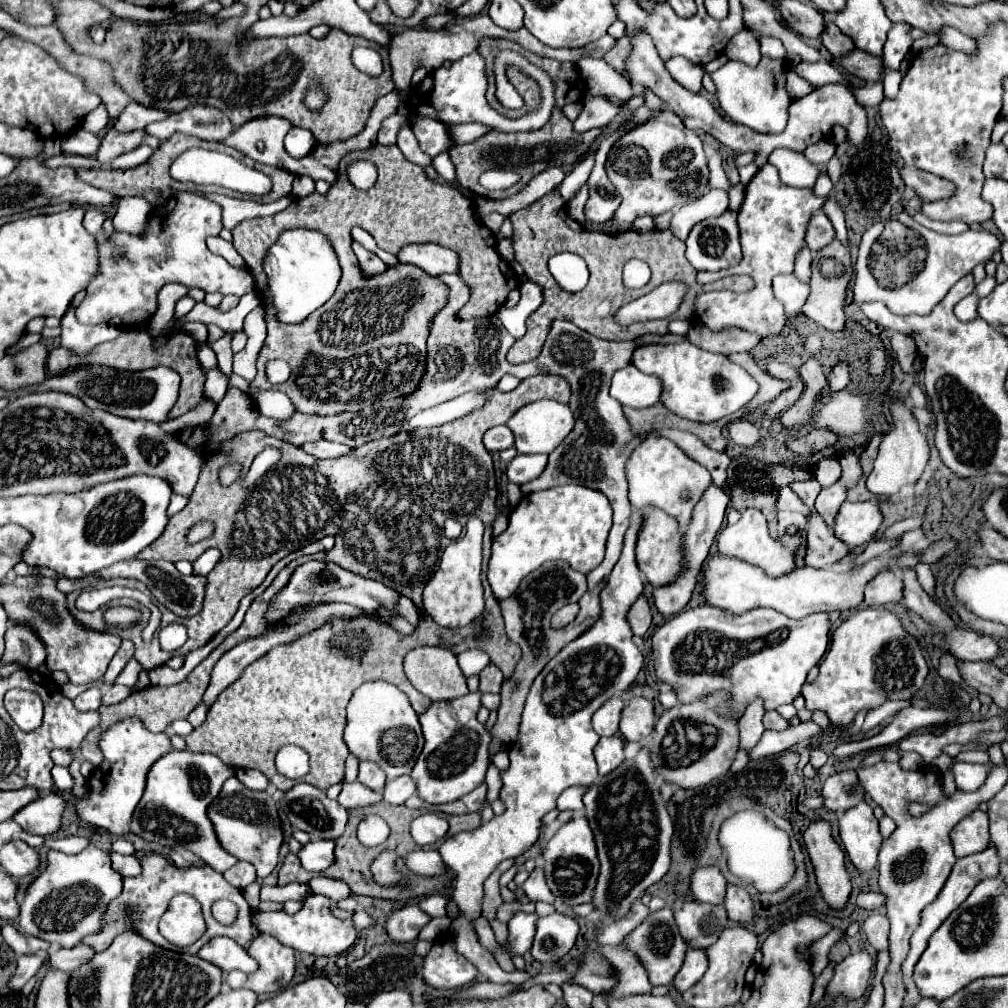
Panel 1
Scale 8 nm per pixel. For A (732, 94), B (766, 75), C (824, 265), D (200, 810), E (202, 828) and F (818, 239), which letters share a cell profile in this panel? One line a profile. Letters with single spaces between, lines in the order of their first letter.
A B
C
D E
F

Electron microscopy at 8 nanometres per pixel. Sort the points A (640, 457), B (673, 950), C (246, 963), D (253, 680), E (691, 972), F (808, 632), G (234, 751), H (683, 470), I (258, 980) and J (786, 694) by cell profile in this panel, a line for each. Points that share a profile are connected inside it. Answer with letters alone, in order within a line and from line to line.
A H
B
C
D G
E
F J
I

